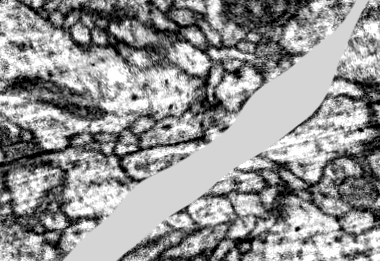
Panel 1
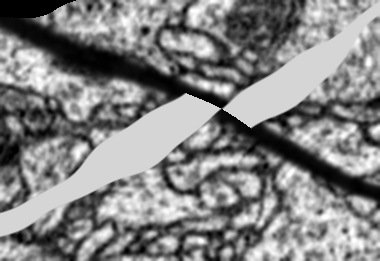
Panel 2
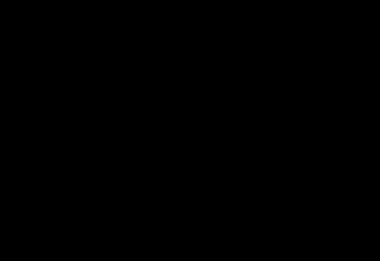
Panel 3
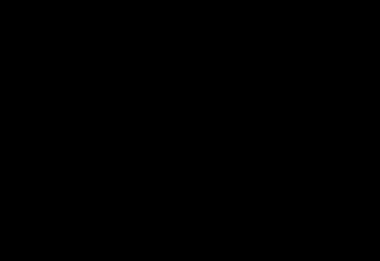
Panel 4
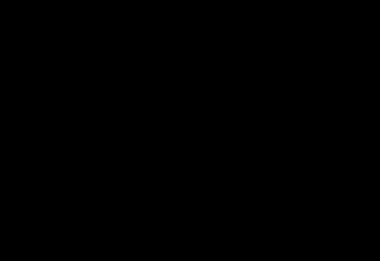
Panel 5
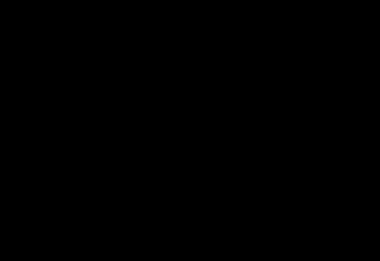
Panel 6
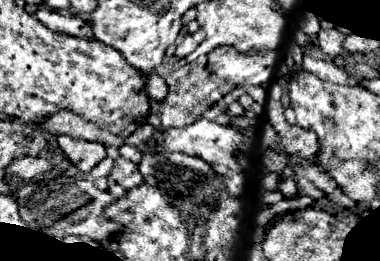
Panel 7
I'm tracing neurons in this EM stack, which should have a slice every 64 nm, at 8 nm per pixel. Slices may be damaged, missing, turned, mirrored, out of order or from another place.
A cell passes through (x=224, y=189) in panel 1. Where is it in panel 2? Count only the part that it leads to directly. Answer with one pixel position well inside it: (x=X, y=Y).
(x=187, y=177)

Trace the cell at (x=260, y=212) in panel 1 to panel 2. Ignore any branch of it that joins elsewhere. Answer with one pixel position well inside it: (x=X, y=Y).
(x=249, y=185)

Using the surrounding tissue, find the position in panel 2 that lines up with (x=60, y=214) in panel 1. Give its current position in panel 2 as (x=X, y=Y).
(x=85, y=218)

